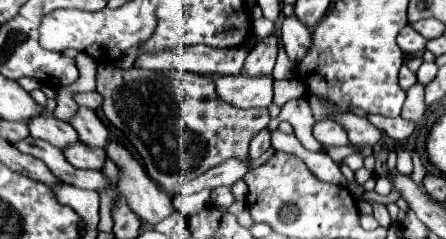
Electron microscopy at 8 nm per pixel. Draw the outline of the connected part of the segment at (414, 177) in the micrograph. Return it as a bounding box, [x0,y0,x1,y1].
[410,150,426,184]

